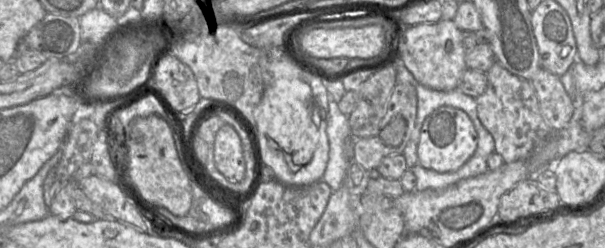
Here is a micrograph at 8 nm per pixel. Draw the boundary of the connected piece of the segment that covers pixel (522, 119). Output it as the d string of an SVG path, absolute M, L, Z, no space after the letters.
M495 62L486 75L486 90L476 98L478 117L494 139L495 152L503 157L505 163L526 159L537 145L548 139L555 131L542 116L536 92L530 81L512 74L499 62Z

